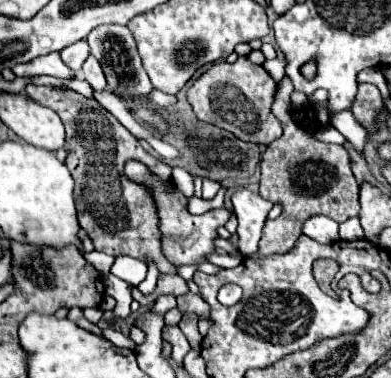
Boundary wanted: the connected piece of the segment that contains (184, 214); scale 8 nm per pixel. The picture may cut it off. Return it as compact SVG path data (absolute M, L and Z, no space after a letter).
M127 161L125 163L125 177L129 181L135 181L137 185L143 185L149 189L149 193L155 197L157 203L157 213L159 213L159 231L161 231L161 251L167 257L167 261L171 261L171 265L175 267L183 267L183 265L201 265L207 263L207 255L215 253L215 239L217 229L223 227L229 219L229 211L227 209L211 209L203 215L193 215L187 209L189 199L179 191L179 187L171 181L171 179L161 179L159 175L153 175L151 169L147 165L141 165L141 161Z

